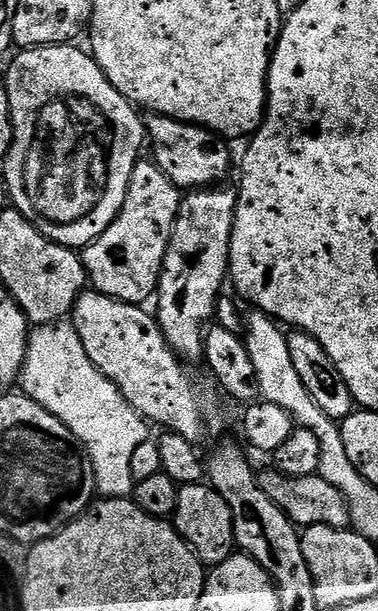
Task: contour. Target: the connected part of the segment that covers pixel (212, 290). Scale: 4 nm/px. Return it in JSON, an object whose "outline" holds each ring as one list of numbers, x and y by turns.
{"outline":[[199,187,181,196,176,222,172,224,172,234,160,268,160,282,156,284,154,316,166,343,181,359,203,358,205,327,217,316,217,300,222,293,220,288,226,285,228,277,228,252,236,214,237,190,220,188,224,187]]}

